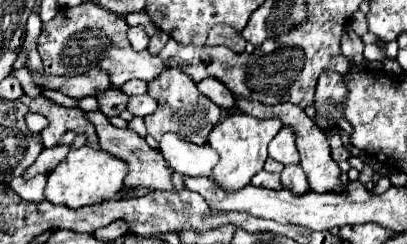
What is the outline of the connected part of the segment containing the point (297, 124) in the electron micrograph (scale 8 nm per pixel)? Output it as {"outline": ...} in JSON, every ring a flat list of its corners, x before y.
{"outline":[[291,102,277,104,277,106,265,106,265,114,267,116,277,116,285,126,291,126,295,130,297,150,299,150,299,156,301,156,301,168,307,174,309,188,313,192,345,192,347,186,339,178,341,170,331,158,331,148,329,148,329,142,327,142,325,134,315,126,315,122,305,114,305,110,301,106,295,106]]}

